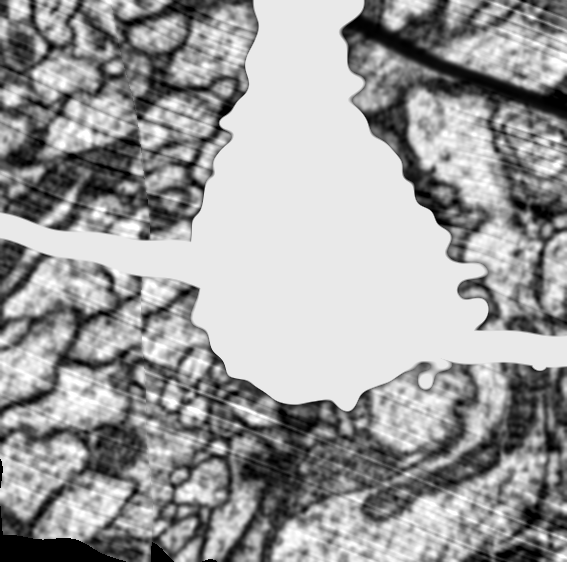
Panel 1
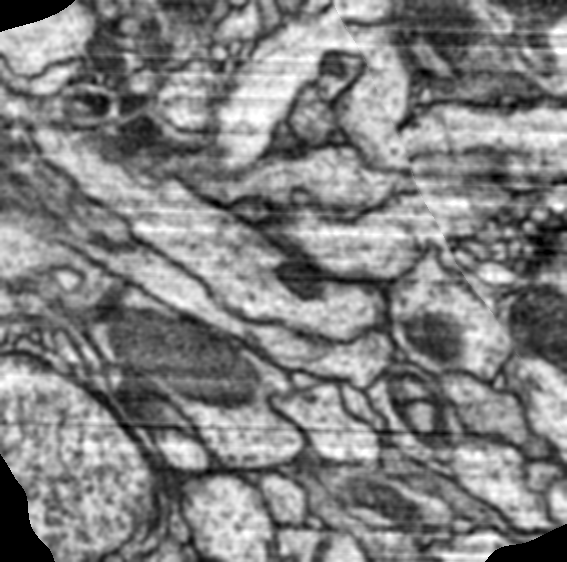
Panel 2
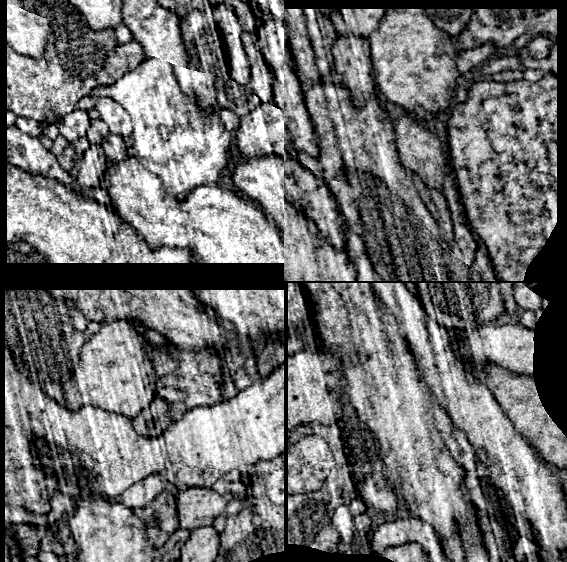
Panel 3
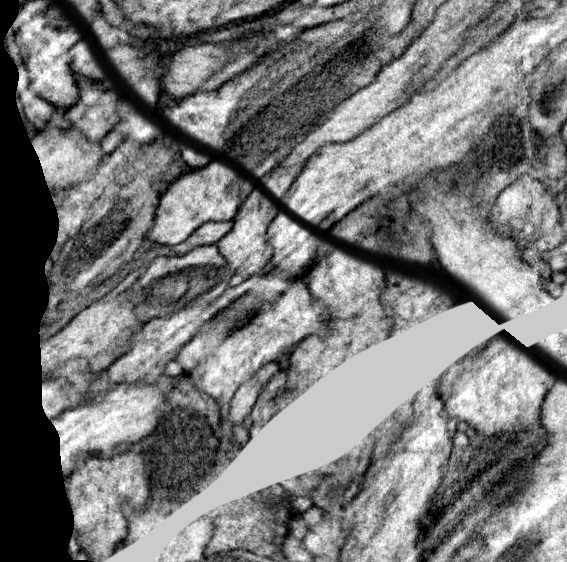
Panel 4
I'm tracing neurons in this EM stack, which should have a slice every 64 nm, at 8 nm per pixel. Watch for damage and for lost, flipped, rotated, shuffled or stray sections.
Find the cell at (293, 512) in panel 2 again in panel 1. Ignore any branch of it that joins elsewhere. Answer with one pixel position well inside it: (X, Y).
(160, 36)

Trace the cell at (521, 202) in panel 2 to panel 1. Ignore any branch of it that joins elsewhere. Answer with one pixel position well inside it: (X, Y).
(224, 424)

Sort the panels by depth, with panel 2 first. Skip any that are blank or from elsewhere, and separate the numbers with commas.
2, 4, 3, 1

